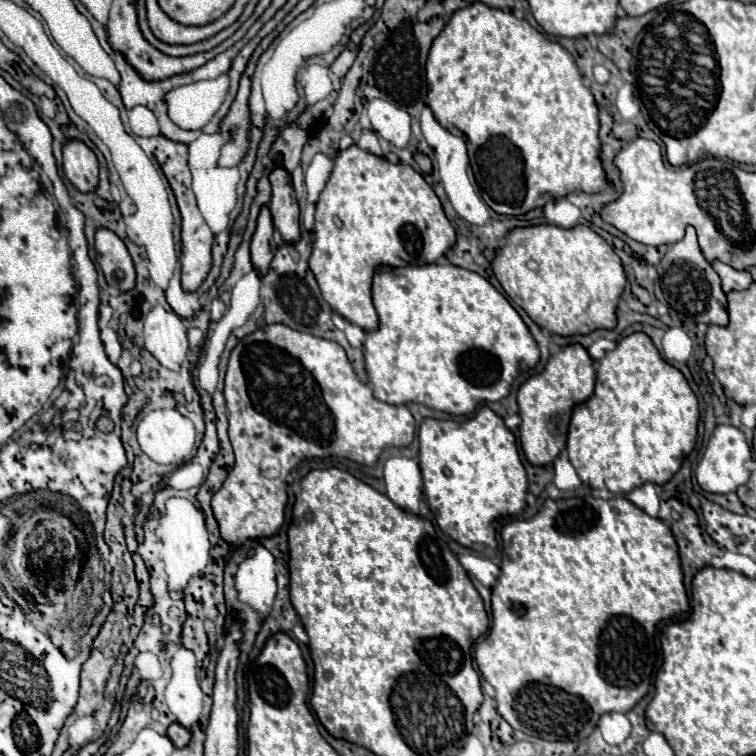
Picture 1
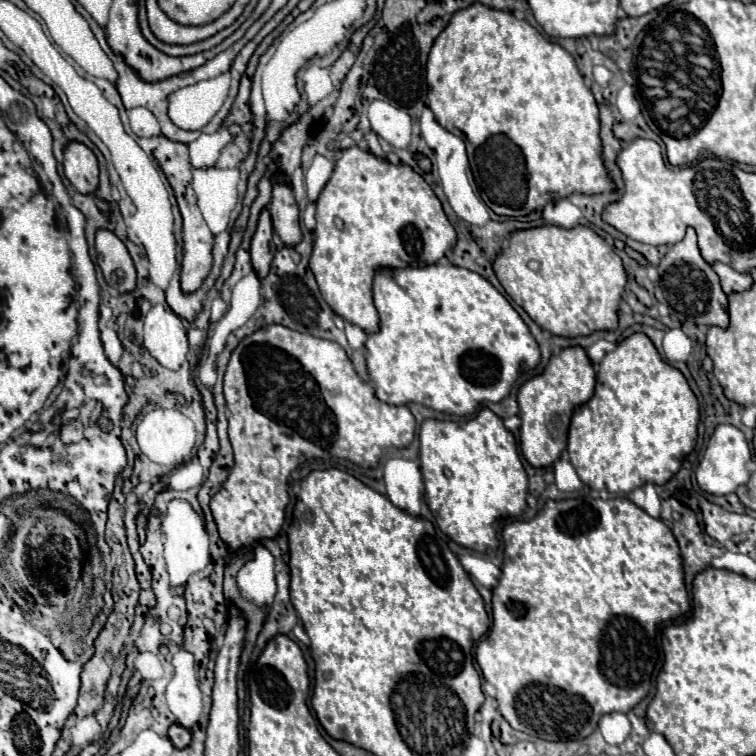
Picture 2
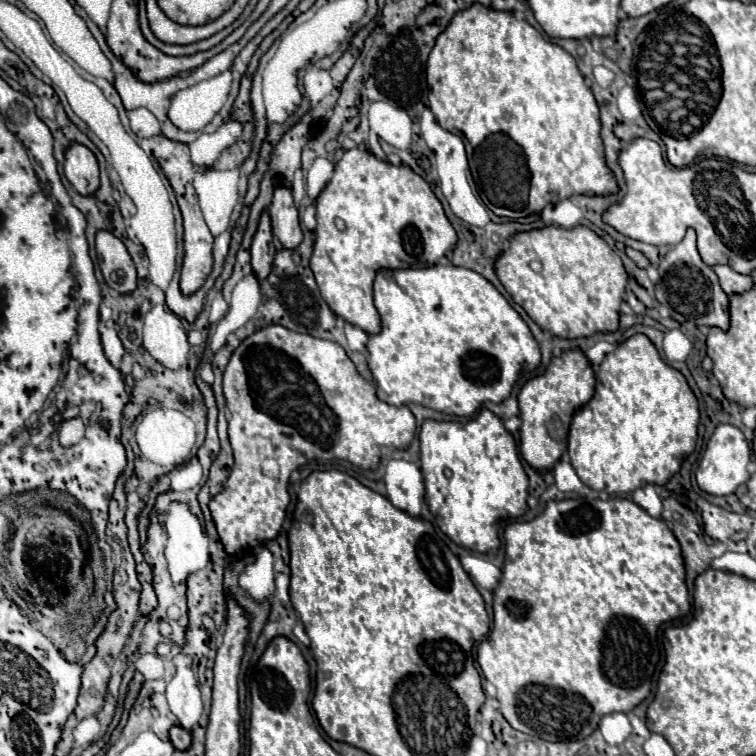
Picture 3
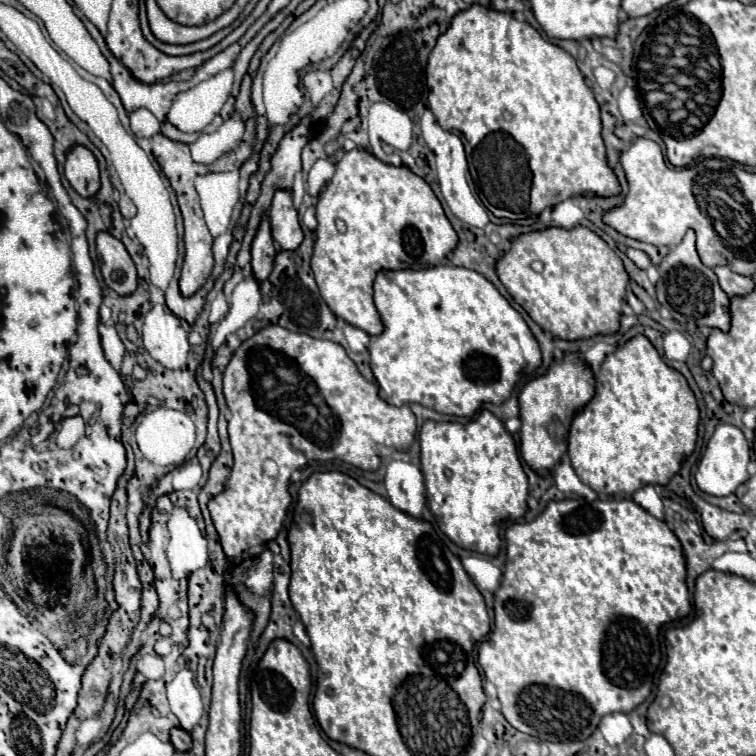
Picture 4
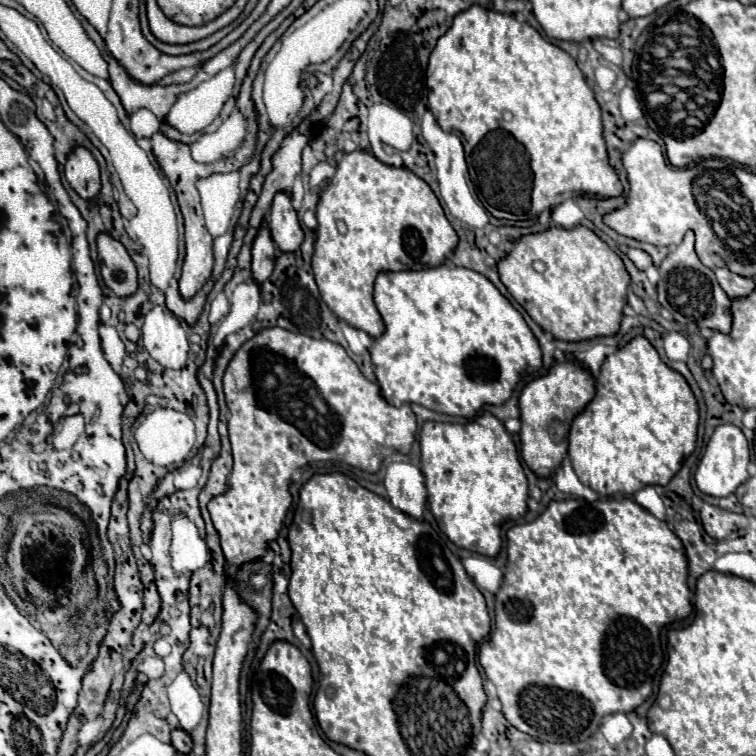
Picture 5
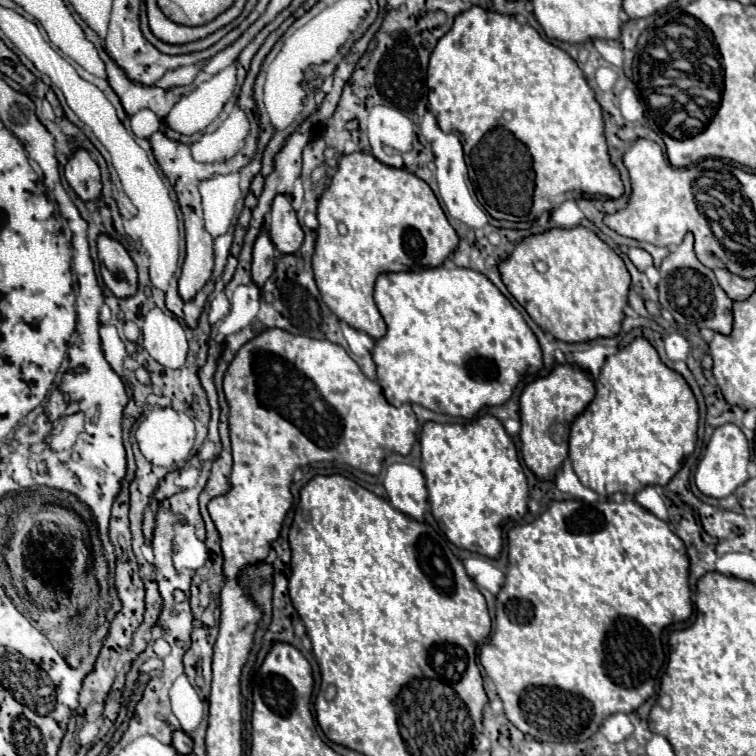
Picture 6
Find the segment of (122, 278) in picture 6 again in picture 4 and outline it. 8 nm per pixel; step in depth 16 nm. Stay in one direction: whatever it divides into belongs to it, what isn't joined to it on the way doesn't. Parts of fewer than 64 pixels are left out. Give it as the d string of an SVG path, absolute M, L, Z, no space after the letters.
M100 232L96 238L96 248L98 248L100 270L106 286L120 296L132 294L138 286L136 266L130 254L126 252L124 244L116 240L112 234Z

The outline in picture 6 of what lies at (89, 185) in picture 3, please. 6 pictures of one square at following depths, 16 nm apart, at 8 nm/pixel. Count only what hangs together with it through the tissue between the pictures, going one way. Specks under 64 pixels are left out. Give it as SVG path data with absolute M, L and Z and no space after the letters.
M78 148L72 158L66 164L66 180L72 186L72 190L84 200L98 202L100 192L102 192L102 182L100 182L100 168L98 164L90 158L90 154L84 148Z

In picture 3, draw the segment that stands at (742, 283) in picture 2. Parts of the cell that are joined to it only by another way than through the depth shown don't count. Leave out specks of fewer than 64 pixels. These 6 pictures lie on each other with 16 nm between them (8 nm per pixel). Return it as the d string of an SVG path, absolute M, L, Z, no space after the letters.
M714 266L714 272L716 272L718 280L720 280L722 290L728 296L732 296L732 294L744 294L744 292L752 290L752 286L754 286L754 282L752 282L750 276L738 274L732 268L728 268L728 266Z

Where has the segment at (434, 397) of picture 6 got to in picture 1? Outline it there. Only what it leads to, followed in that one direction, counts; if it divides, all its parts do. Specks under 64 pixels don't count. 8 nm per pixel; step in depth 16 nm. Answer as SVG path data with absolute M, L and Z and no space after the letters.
M426 264L426 266L404 266L404 268L390 268L390 266L382 266L376 270L374 274L374 284L372 284L372 298L374 298L374 306L376 312L380 316L380 326L376 332L368 332L366 334L366 342L364 342L364 356L366 356L366 372L370 378L370 384L374 388L374 396L386 404L408 404L408 402L418 402L424 404L428 408L434 410L442 410L454 416L466 416L472 414L476 410L476 406L480 402L498 402L504 396L508 396L512 382L516 380L516 376L522 370L534 368L540 360L540 350L536 340L532 338L528 326L524 324L524 320L520 318L520 314L512 308L512 304L480 274L454 266L454 264Z

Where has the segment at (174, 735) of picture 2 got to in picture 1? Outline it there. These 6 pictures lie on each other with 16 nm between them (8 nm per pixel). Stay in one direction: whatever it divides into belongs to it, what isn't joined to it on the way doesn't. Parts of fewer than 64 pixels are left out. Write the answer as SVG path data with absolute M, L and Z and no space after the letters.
M172 724L170 728L168 728L168 738L172 740L172 744L176 746L176 748L184 748L188 742L190 742L190 732L184 728L184 726L180 726L180 724Z

